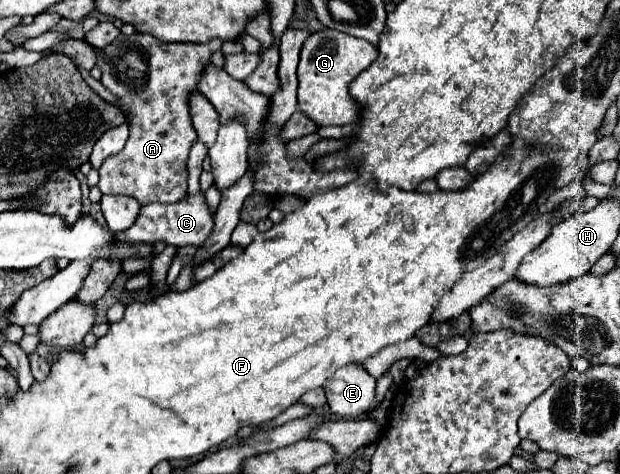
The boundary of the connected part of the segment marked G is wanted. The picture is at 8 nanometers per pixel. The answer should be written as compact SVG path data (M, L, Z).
M339 30L313 32L303 48L297 68L299 78L299 108L319 126L345 126L361 118L363 106L349 94L349 84L371 66L377 58L377 48L367 40L343 34Z

